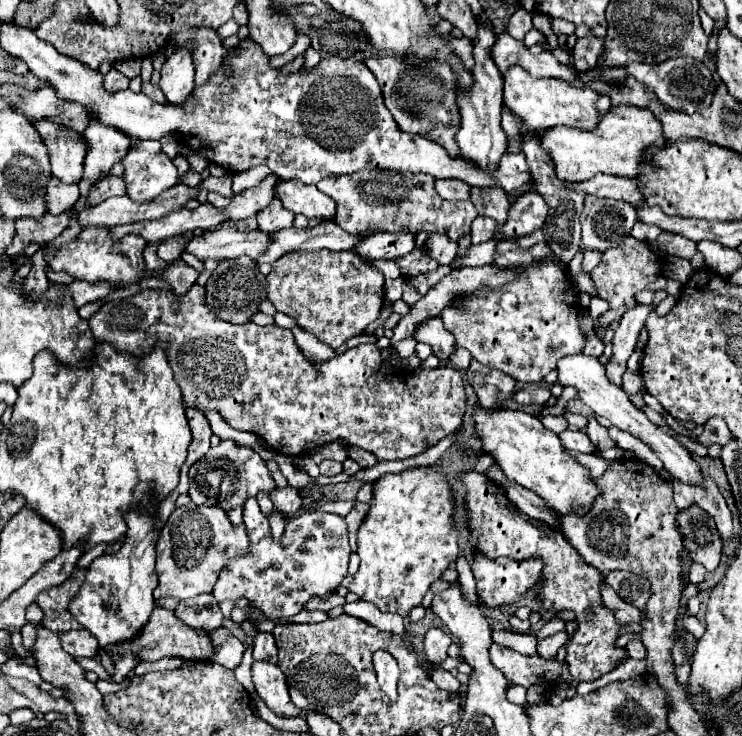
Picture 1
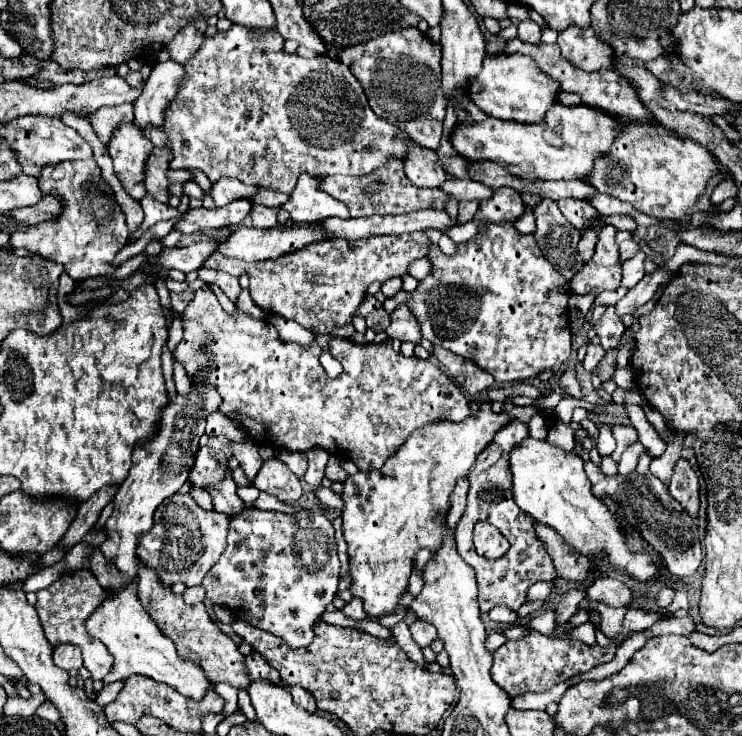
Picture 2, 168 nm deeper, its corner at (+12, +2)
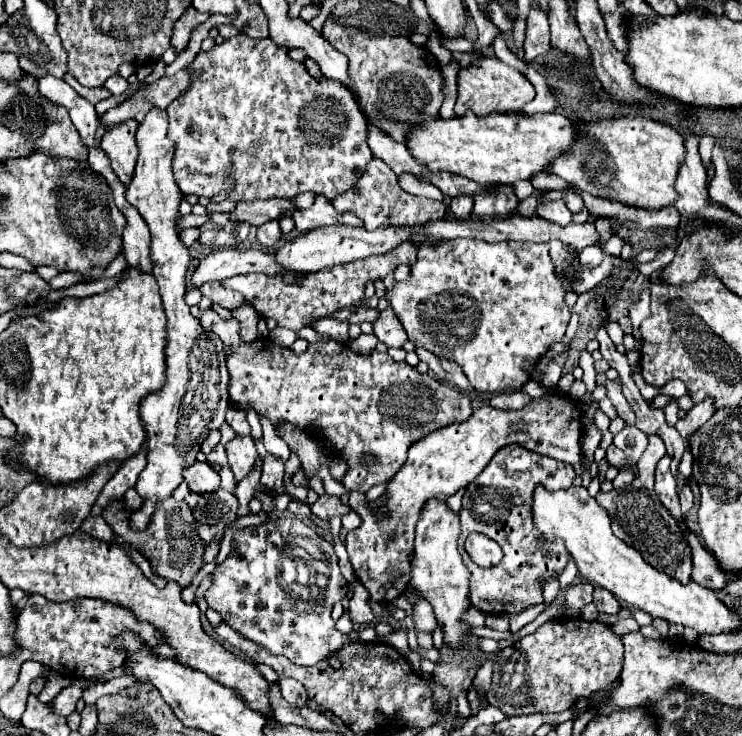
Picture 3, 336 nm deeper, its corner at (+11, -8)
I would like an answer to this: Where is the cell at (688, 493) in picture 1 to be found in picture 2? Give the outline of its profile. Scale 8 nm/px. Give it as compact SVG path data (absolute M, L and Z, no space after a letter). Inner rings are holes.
M676 432L676 438L668 442L666 452L660 458L652 458L650 462L650 474L660 478L666 486L668 486L668 478L672 478L672 466L676 466L676 462L680 460L682 438L684 438L684 432Z

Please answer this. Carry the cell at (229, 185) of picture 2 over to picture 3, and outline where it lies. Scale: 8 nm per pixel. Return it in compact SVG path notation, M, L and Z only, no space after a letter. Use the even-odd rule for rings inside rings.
M251 200L249 204L237 204L237 208L231 212L231 220L249 222L251 226L261 226L269 220L277 220L283 212L297 210L291 200Z

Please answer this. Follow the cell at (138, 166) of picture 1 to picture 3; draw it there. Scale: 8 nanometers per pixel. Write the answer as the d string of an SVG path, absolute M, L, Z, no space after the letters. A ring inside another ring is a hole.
M125 120L121 124L115 124L113 128L107 128L101 140L101 148L109 156L111 168L123 184L131 182L133 170L135 170L135 160L137 160L135 130L137 126L139 126L137 120Z

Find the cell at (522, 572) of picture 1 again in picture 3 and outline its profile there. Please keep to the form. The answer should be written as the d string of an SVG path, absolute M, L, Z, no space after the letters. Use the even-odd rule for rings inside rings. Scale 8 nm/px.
M509 444L501 448L487 468L465 488L461 506L461 536L459 552L465 566L469 568L469 598L475 608L485 614L515 614L523 612L527 606L543 602L541 580L547 580L553 572L561 574L567 564L567 548L561 540L545 540L533 528L533 490L537 484L549 488L551 492L569 488L575 478L573 466L537 452L529 452L523 446ZM471 532L481 532L491 540L499 542L503 558L495 568L477 568L463 548L465 538Z

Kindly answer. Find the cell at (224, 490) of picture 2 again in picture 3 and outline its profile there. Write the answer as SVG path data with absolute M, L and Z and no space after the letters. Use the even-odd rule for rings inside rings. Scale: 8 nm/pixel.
M195 462L189 468L185 468L185 482L189 484L191 492L203 494L219 488L219 474L205 462Z

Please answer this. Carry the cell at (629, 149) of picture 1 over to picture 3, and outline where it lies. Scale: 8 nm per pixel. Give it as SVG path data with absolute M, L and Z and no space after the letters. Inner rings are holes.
M467 112L465 116L455 116L451 120L433 120L429 124L421 124L421 128L415 128L409 132L407 148L413 154L413 158L421 164L425 164L431 172L451 172L465 176L477 184L485 186L497 186L497 184L515 184L517 180L531 180L535 172L541 172L551 164L551 158L567 152L577 138L575 124L561 116L561 114L493 114L493 116L481 116L473 118L473 112Z

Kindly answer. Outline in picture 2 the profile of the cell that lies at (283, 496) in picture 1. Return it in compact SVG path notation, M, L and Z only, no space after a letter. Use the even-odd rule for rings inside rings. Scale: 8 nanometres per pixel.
M278 458L264 462L262 470L254 478L254 486L288 504L296 502L302 496L302 484L300 484L298 476L292 474L288 470L288 466L284 462L280 462Z

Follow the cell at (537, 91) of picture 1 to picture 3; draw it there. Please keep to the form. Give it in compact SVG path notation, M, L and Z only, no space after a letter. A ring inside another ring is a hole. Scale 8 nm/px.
M479 56L467 68L459 70L455 116L463 116L465 110L475 112L477 116L489 116L493 112L519 112L533 98L535 98L535 90L521 72L503 64L495 56L491 58Z

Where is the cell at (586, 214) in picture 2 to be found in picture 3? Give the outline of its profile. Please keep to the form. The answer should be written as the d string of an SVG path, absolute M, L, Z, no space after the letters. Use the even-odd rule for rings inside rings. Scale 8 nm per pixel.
M543 200L535 208L535 214L539 218L545 218L545 220L555 222L555 224L561 224L561 226L571 224L571 212L569 212L569 208L565 206L563 200Z

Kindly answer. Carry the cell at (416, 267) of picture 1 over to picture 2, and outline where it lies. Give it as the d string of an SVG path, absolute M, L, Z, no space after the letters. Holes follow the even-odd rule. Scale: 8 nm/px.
M424 232L400 234L400 236L374 236L366 240L324 240L296 250L296 254L286 254L284 258L274 258L268 262L246 264L242 260L224 258L222 254L212 254L204 266L222 270L226 274L238 276L242 272L250 274L250 296L268 314L282 316L286 320L296 320L314 334L330 334L334 328L352 322L354 312L362 304L368 286L374 280L388 280L394 276L406 276L408 266L424 258L430 250L430 240Z

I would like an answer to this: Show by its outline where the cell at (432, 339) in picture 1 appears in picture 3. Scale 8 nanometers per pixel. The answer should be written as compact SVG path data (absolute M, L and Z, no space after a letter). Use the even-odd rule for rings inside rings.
M385 308L373 322L373 334L379 338L379 342L387 344L389 348L401 348L407 340L407 334L391 308Z

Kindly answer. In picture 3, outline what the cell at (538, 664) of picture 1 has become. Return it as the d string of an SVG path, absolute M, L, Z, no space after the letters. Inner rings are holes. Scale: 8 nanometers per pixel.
M581 616L549 620L533 634L521 638L515 646L503 648L497 654L487 702L499 708L505 716L527 716L537 712L557 714L615 682L621 674L621 664L621 638L611 626L603 622L587 622Z

